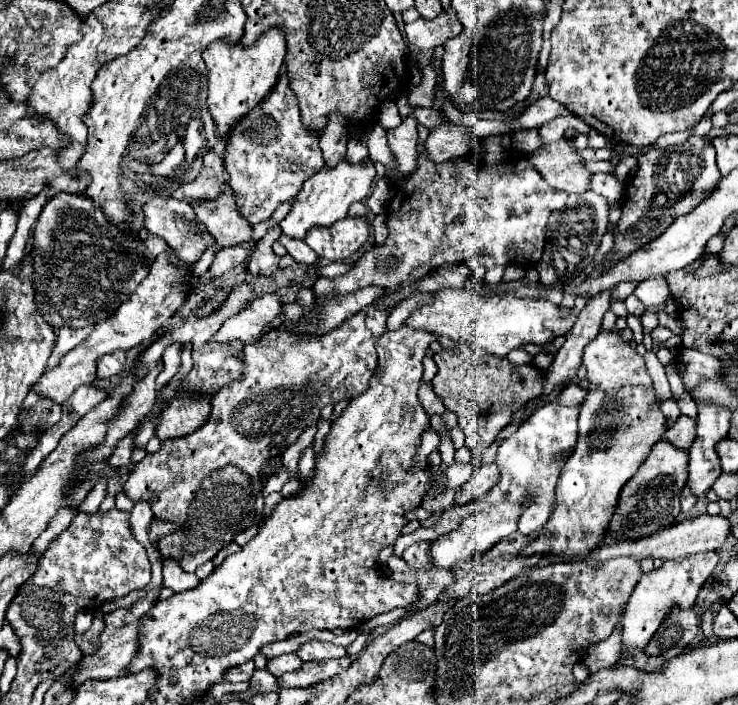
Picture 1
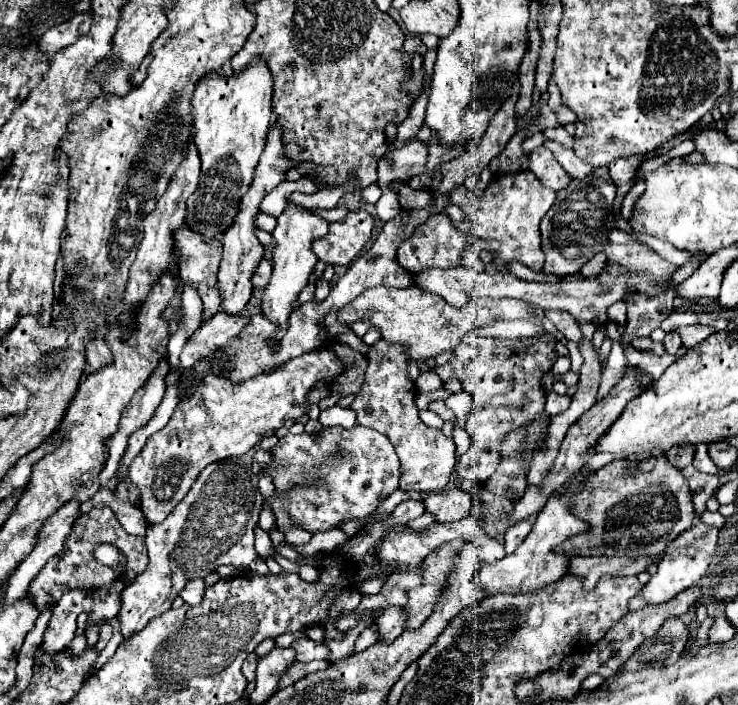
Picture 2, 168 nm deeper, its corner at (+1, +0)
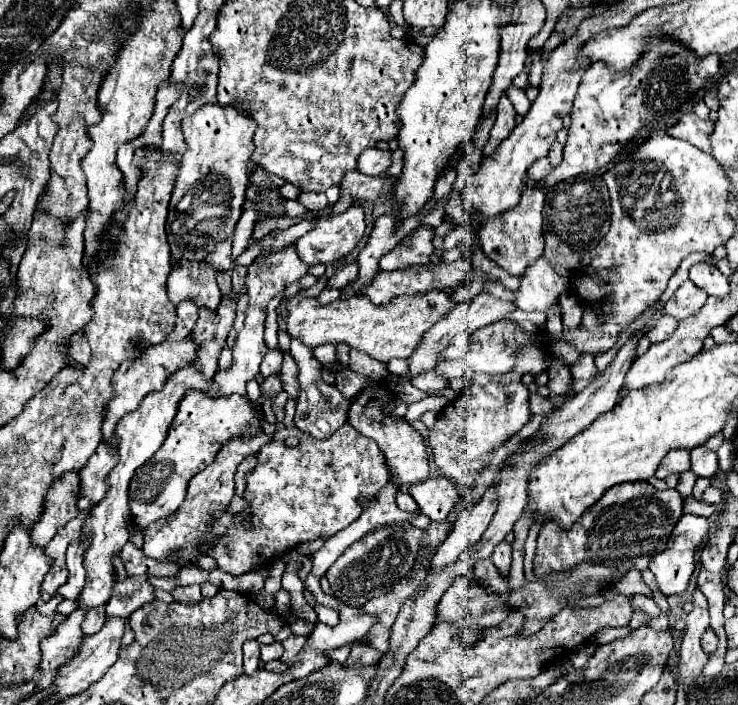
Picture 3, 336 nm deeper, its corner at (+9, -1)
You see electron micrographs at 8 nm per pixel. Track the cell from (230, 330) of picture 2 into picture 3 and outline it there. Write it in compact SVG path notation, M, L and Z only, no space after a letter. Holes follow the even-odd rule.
M189 336L181 342L161 342L161 346L149 346L149 350L145 350L145 354L141 354L141 358L135 358L131 362L123 362L117 370L117 374L113 376L115 382L115 398L109 402L107 406L107 418L103 422L103 438L109 440L115 432L115 424L121 420L123 414L133 412L139 408L139 402L153 390L161 390L161 386L165 384L165 378L173 372L177 372L183 364L191 362L195 358L199 350L199 344Z

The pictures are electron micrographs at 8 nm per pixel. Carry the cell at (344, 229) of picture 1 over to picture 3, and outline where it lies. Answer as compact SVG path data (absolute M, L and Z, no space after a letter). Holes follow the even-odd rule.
M351 206L343 214L319 218L317 226L297 240L297 250L309 266L331 264L345 258L359 244L363 232L363 208Z

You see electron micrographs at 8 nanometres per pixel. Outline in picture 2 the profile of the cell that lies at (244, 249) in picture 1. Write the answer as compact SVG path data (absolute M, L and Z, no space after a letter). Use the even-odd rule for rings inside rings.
M195 285L201 301L203 301L203 311L201 311L201 321L207 321L209 317L219 313L219 297L217 291L209 285Z

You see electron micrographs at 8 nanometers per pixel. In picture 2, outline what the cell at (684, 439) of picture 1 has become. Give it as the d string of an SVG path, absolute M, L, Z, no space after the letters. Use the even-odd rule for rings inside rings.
M681 447L681 449L669 449L669 453L665 453L667 461L677 467L677 469L683 469L687 465L693 463L693 455L695 455L695 449L691 447Z

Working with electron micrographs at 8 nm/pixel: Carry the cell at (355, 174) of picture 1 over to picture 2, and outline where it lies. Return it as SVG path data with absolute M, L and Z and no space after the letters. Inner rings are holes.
M287 207L279 217L277 217L277 227L273 231L273 239L275 239L275 247L273 247L273 273L269 279L269 285L263 289L263 299L261 299L261 315L265 319L269 319L271 323L275 323L279 329L269 337L269 343L273 347L279 345L281 337L285 335L287 329L287 321L291 315L291 303L299 297L299 291L307 285L311 269L317 263L315 253L311 251L313 241L325 237L325 233L329 231L329 221L311 213L311 211L301 211L295 207Z

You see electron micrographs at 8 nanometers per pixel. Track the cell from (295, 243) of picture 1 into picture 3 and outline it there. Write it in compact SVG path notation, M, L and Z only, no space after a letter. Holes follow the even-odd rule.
M291 340L291 354L299 364L299 384L301 384L301 396L297 400L297 412L295 412L295 426L303 432L309 432L315 438L329 438L337 428L341 428L347 422L347 408L349 400L341 396L341 392L335 386L329 386L321 380L323 364L313 356L313 348L305 346L303 342Z

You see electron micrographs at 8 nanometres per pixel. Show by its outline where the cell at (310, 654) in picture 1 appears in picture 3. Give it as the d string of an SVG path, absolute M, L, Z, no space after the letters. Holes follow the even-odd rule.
M289 636L289 638L283 642L285 652L283 652L281 660L283 660L283 662L287 662L287 664L289 664L289 662L293 662L293 660L297 660L297 656L301 654L301 650L303 650L305 642L307 642L307 636Z

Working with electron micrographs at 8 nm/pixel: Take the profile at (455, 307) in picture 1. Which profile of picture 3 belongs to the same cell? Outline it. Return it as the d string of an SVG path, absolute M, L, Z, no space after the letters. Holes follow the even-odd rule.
M439 290L401 296L381 306L373 304L363 294L349 300L337 300L327 306L317 304L315 298L301 300L299 296L291 296L287 298L287 330L291 336L301 338L307 346L313 348L327 342L345 342L375 360L389 362L391 358L409 358L409 354L413 354L413 350L417 348L417 342L421 342L421 338L425 336L425 330L435 326L453 306L455 302L451 300L451 294Z

